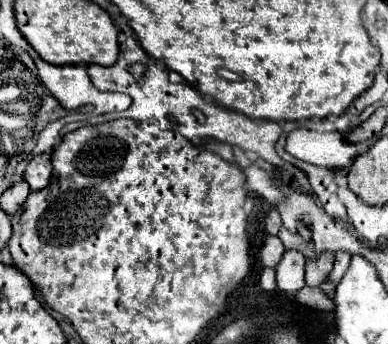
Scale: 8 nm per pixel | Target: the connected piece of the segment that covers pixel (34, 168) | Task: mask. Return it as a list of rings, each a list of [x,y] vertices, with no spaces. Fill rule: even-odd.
[[[36,155],[30,159],[26,173],[24,173],[24,181],[30,185],[32,191],[40,191],[44,187],[48,187],[52,177],[52,163],[50,163],[50,155]]]

